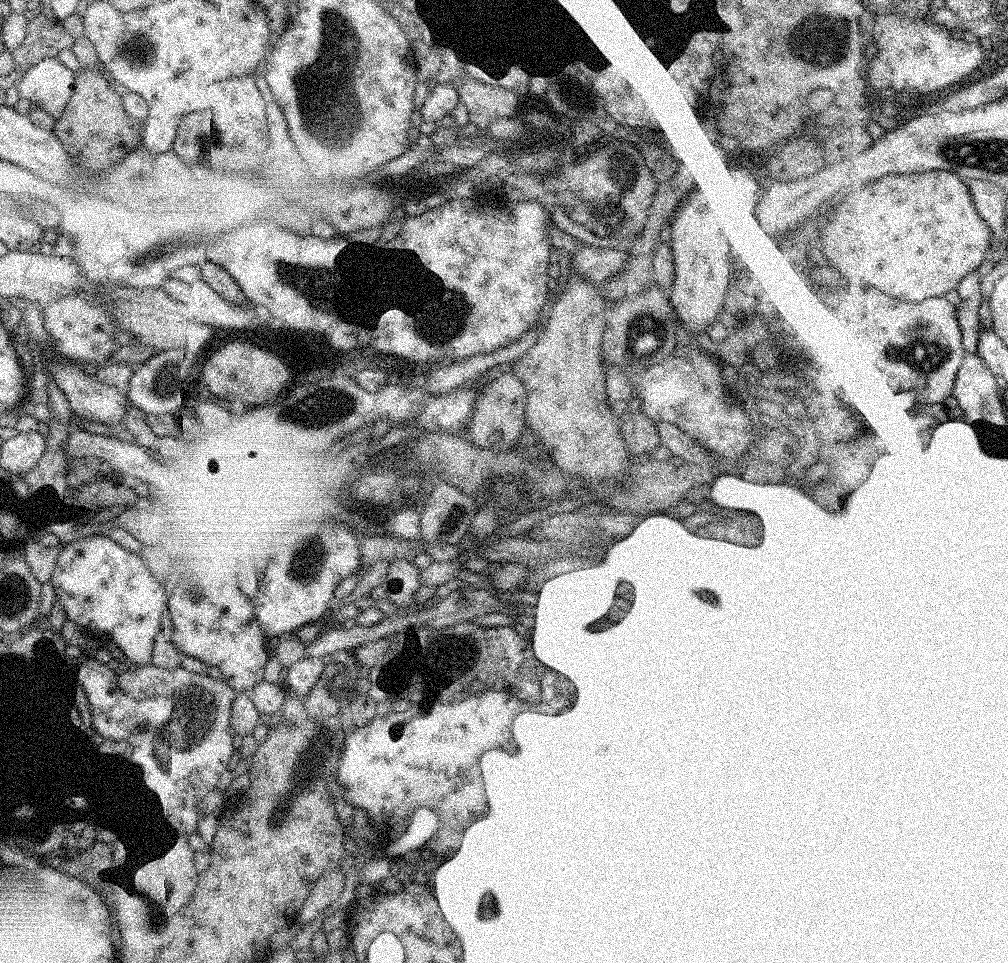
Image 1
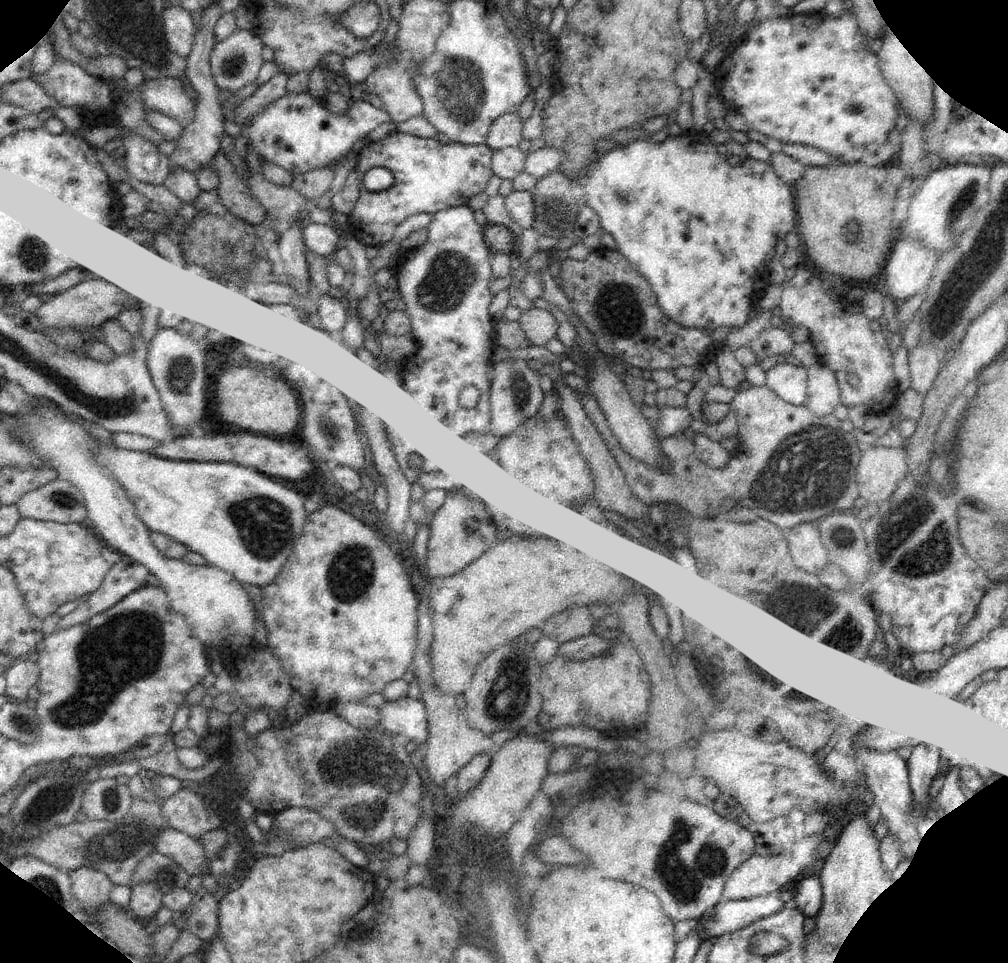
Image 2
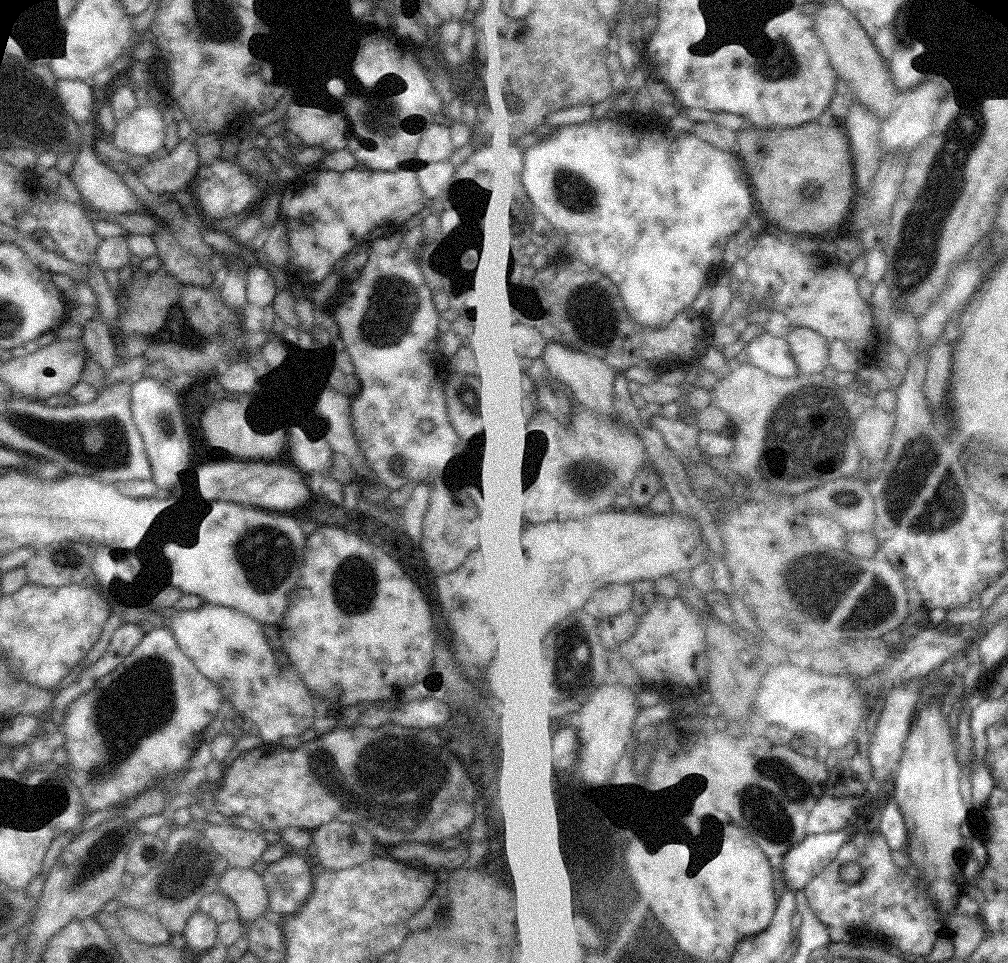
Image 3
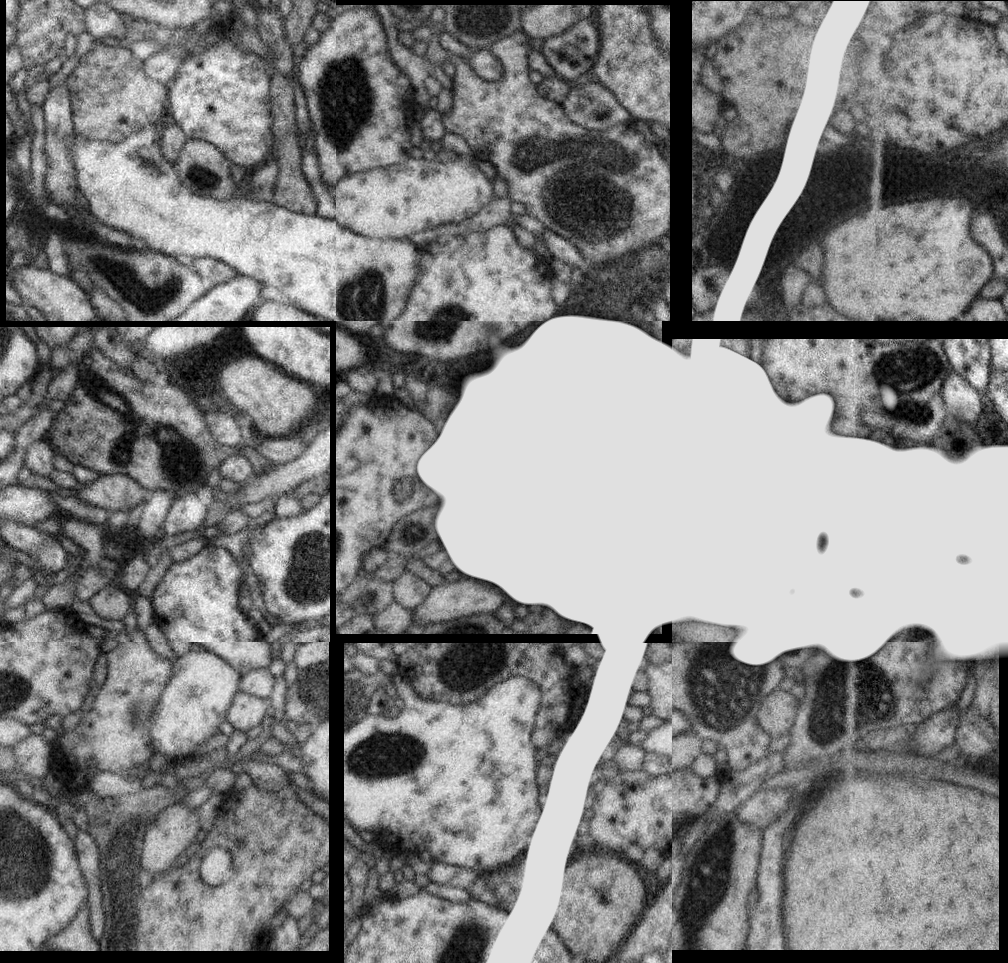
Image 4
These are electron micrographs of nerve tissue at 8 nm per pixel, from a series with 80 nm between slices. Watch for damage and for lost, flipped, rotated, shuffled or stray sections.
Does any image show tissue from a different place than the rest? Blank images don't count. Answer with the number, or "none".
none

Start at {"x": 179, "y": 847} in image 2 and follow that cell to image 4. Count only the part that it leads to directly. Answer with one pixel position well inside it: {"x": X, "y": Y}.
{"x": 552, "y": 16}

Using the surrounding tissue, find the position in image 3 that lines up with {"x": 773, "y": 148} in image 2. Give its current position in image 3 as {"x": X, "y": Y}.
{"x": 711, "y": 121}

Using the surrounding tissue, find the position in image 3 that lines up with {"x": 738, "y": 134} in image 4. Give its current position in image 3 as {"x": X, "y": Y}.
{"x": 467, "y": 894}

